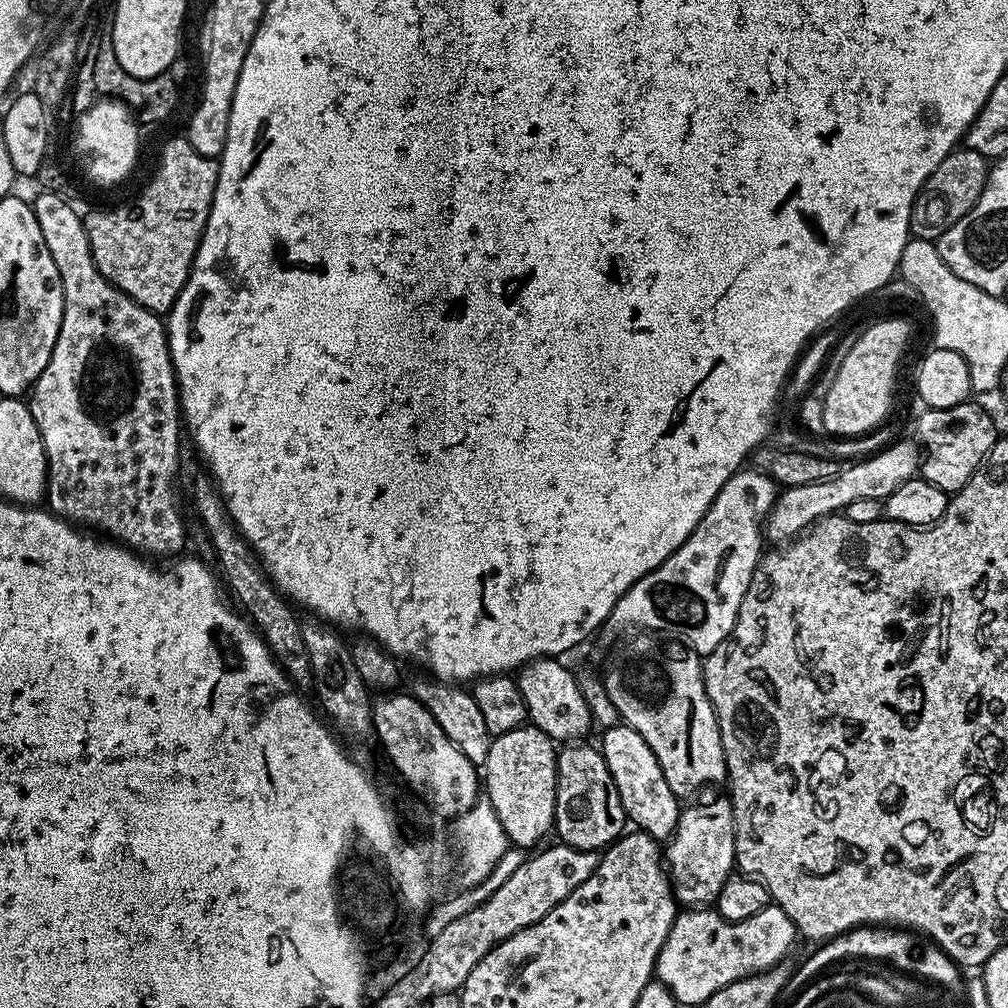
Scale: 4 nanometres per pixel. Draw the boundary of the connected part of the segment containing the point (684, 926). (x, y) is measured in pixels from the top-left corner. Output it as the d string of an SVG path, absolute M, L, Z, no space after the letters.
M696 906L677 915L670 934L656 959L655 979L674 994L677 1005L703 1006L706 998L730 982L738 982L773 968L785 959L792 939L798 933L781 908L763 908L745 920L727 920L708 906Z

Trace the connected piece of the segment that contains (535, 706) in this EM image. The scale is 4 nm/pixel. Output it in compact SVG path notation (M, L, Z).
M556 658L530 660L519 669L515 682L518 690L522 690L522 698L526 698L531 727L542 730L554 742L576 742L587 737L584 735L593 730L594 723L576 681L575 671L560 663L564 662Z

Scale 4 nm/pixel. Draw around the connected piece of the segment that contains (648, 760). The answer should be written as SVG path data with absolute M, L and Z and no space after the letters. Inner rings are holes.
M625 724L605 729L601 735L600 749L614 784L618 787L625 817L633 827L650 834L658 842L670 840L680 821L682 806L679 797L666 782L654 752L637 731Z

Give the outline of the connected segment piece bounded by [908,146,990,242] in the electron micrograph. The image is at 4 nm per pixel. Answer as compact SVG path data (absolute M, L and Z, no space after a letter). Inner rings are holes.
M967 146L957 147L930 174L928 181L916 193L908 227L918 239L936 241L958 218L962 218L978 202L988 181L990 164L985 157Z

